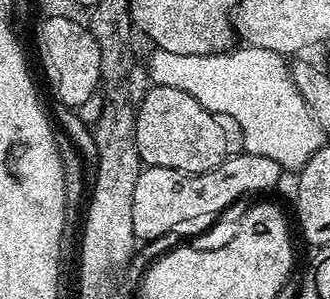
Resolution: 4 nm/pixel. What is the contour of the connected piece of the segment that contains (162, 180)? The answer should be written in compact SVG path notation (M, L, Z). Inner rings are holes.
M232 154L221 166L200 175L144 166L133 188L133 233L136 240L159 239L182 223L203 219L233 206L242 195L255 195L278 185L281 169L277 161L269 161L269 157L238 154Z

